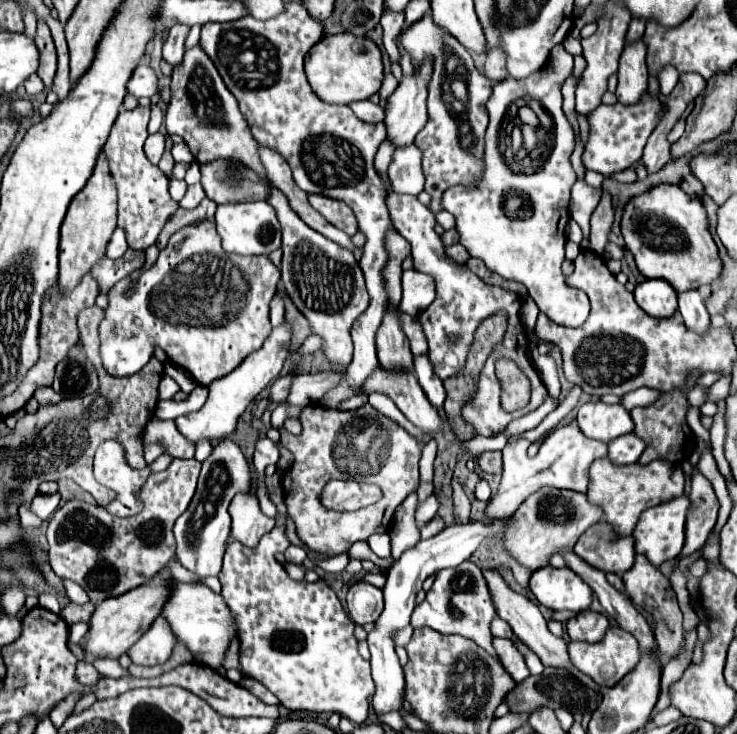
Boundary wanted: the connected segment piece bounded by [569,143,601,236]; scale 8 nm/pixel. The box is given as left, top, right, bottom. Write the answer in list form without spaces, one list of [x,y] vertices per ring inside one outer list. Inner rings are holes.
[[[579,143],[571,155],[571,163],[577,173],[577,181],[571,191],[569,213],[571,213],[571,219],[575,219],[577,225],[581,227],[583,236],[589,236],[591,213],[595,211],[595,207],[601,199],[601,189],[593,189],[585,183],[585,167],[581,163],[581,155],[583,155],[583,145]]]

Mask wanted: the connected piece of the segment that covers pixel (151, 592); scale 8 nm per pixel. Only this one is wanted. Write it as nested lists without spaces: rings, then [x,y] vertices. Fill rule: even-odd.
[[[161,571],[159,575],[155,575],[155,579],[151,579],[151,583],[135,587],[135,591],[127,591],[119,597],[111,597],[97,605],[89,621],[87,641],[83,645],[87,661],[119,659],[147,631],[147,627],[151,627],[151,623],[157,619],[163,607],[163,599],[167,599],[167,587],[163,587],[161,579],[171,579],[171,575]]]

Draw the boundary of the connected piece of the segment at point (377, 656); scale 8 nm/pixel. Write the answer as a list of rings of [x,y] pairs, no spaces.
[[[493,519],[493,521],[469,521],[465,525],[449,525],[439,535],[419,541],[415,547],[407,549],[399,561],[393,563],[393,567],[387,573],[387,585],[383,589],[385,595],[385,609],[381,617],[375,621],[375,629],[369,633],[369,649],[371,649],[371,669],[373,669],[373,681],[375,681],[375,695],[373,695],[373,707],[377,713],[399,709],[403,703],[403,691],[405,691],[405,677],[403,669],[399,665],[399,657],[395,653],[395,633],[399,629],[405,629],[411,621],[411,613],[415,609],[415,595],[421,591],[423,581],[447,567],[457,567],[459,563],[467,561],[475,549],[491,539],[493,535],[501,533],[507,527],[505,519]]]

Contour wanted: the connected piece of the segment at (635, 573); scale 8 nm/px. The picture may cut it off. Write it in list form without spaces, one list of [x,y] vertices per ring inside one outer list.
[[[637,555],[635,557],[635,565],[623,575],[623,581],[625,581],[625,589],[631,597],[633,603],[645,607],[655,623],[657,623],[657,629],[655,629],[655,639],[659,643],[659,651],[665,659],[671,659],[671,657],[677,657],[681,655],[685,649],[683,649],[683,627],[681,627],[681,611],[679,611],[679,605],[677,605],[677,597],[675,597],[675,591],[671,589],[671,583],[661,575],[661,571],[657,567],[653,567],[649,563],[649,559],[645,555]]]

